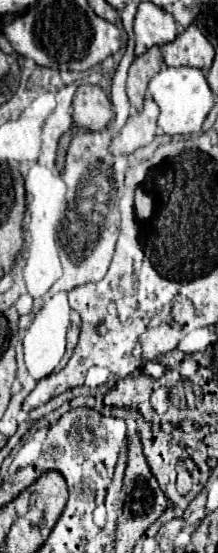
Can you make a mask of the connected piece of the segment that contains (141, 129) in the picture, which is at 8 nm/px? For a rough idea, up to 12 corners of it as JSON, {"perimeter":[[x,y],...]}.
{"perimeter":[[150,94],[110,142],[112,154],[130,154],[156,136],[158,108]]}

